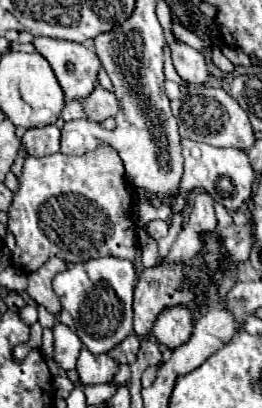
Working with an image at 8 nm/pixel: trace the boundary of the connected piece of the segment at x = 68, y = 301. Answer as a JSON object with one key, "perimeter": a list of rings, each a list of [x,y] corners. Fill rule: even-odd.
{"perimeter":[[[116,256],[94,258],[78,264],[68,264],[64,272],[54,278],[54,292],[62,302],[62,308],[74,318],[76,334],[84,346],[102,354],[112,350],[128,334],[132,334],[132,294],[136,286],[136,272],[132,260],[118,260]],[[100,296],[100,310],[98,310]]]}

